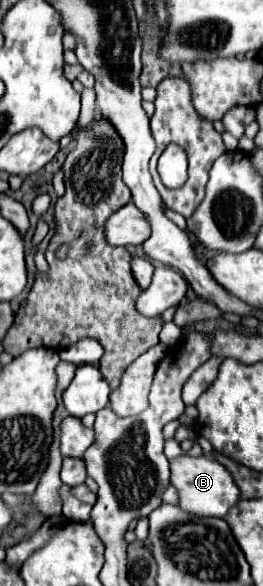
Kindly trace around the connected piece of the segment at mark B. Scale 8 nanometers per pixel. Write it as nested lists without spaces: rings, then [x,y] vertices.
[[[180,455],[170,461],[170,467],[172,467],[172,485],[178,489],[178,495],[180,495],[178,505],[184,511],[190,511],[192,515],[226,517],[228,511],[240,501],[240,489],[234,483],[234,477],[230,475],[230,471],[218,461],[212,461],[210,457]]]

